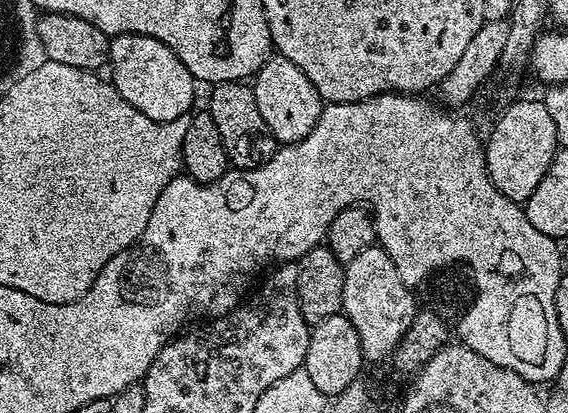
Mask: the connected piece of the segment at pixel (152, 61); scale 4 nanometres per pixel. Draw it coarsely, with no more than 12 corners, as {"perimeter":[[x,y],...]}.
{"perimeter":[[108,42],[110,82],[165,124],[193,111],[198,82],[166,42]]}

